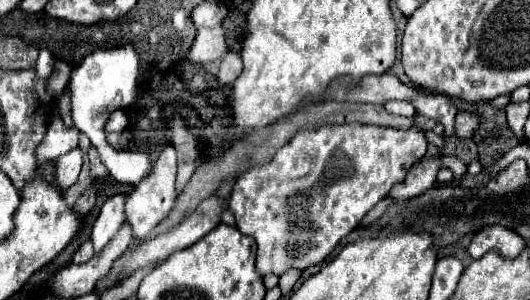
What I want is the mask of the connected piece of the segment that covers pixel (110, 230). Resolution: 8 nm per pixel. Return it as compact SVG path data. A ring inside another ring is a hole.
M119 194L119 196L111 196L95 224L93 224L93 230L91 230L91 242L93 242L93 248L95 248L95 254L99 254L117 234L117 230L121 230L123 222L125 222L125 216L123 216L123 204L125 204L125 196Z

